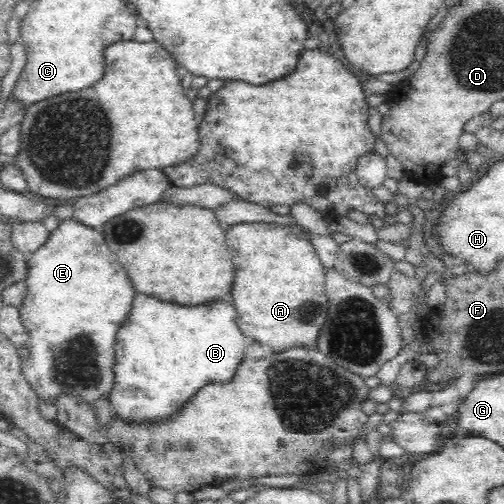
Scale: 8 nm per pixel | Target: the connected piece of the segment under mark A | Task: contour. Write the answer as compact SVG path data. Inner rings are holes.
M242 223L235 224L225 228L225 238L227 246L232 252L234 271L235 271L235 282L234 288L232 288L231 298L234 298L234 306L237 310L237 325L244 334L247 341L252 341L262 344L268 352L278 353L284 350L292 349L298 346L312 347L317 342L317 337L322 328L322 325L326 322L329 313L329 302L327 294L325 293L325 269L321 264L316 250L313 248L312 242L305 234L298 234L295 230L289 227L279 225L278 223Z

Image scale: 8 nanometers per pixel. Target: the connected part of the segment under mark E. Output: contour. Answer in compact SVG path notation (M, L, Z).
M74 218L60 222L59 226L54 232L49 234L48 241L39 249L27 258L28 275L25 279L27 283L27 294L20 306L20 318L22 319L25 329L29 335L30 357L22 363L21 373L26 379L28 386L33 390L35 397L39 403L50 403L56 405L58 399L62 395L71 396L73 399L79 399L82 403L87 404L89 408L96 409L96 404L106 398L112 388L114 388L114 371L115 363L115 345L116 336L120 326L126 322L129 312L132 310L134 298L136 298L136 291L132 287L132 283L128 279L128 273L120 265L117 256L112 253L108 247L102 230L92 229L84 226L84 224L76 223Z

